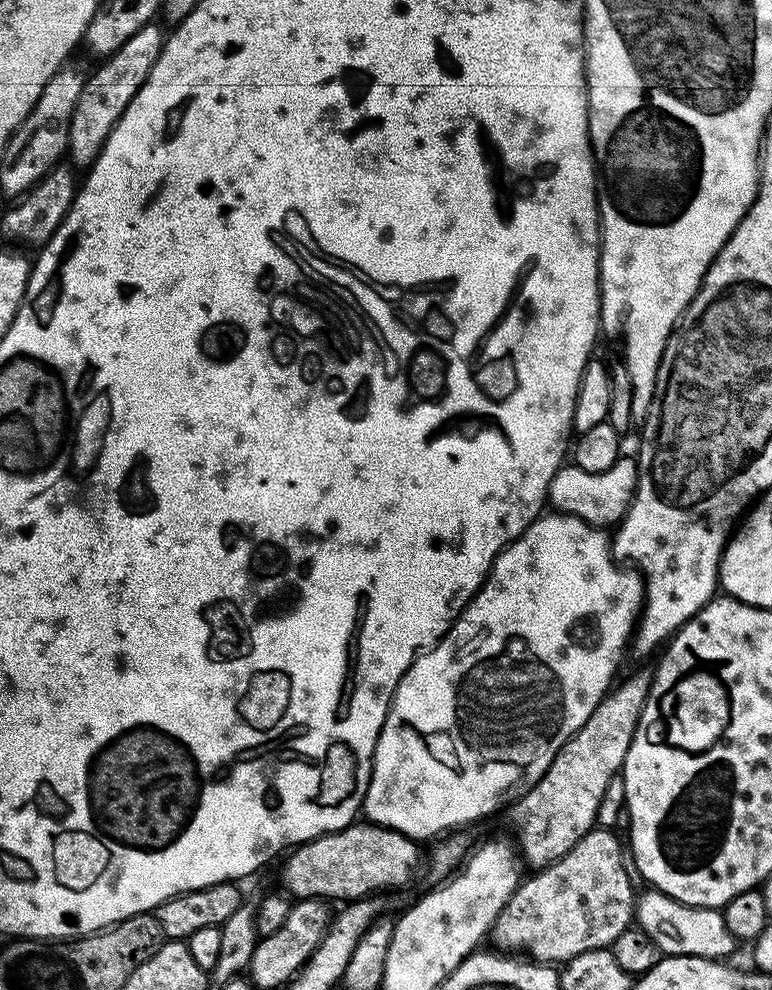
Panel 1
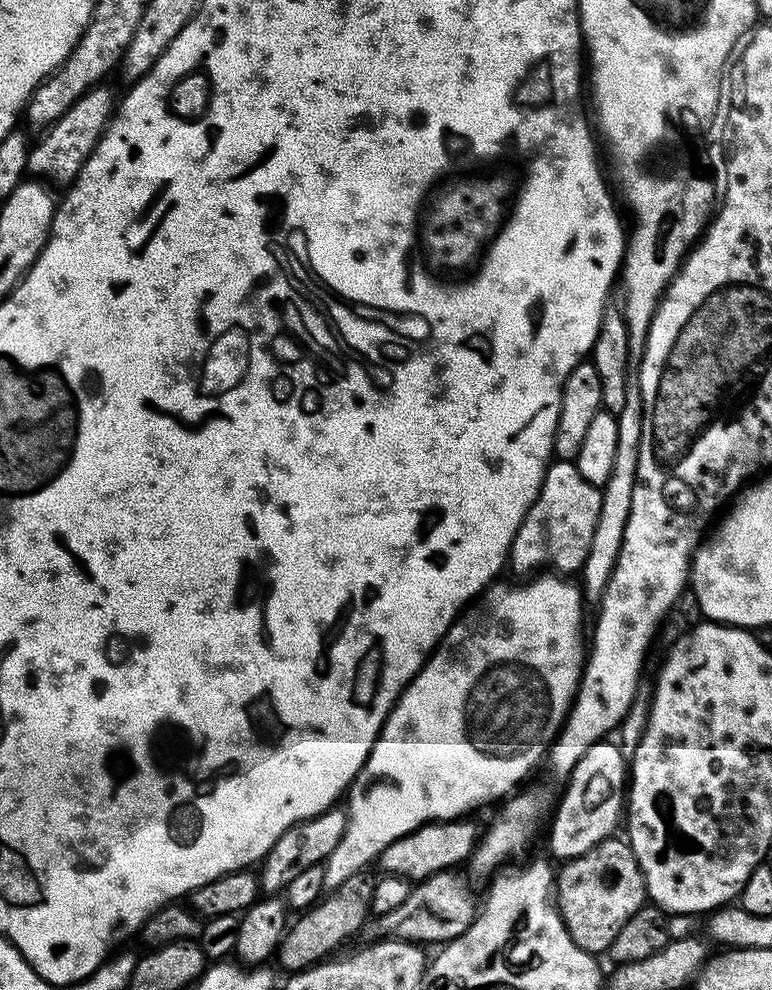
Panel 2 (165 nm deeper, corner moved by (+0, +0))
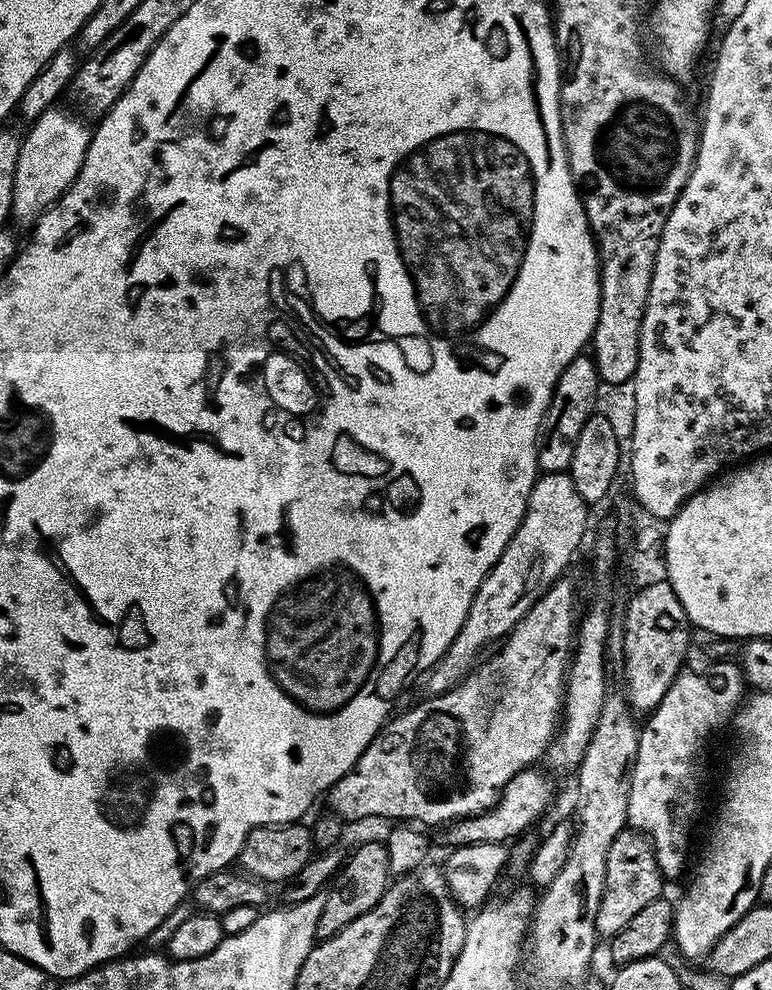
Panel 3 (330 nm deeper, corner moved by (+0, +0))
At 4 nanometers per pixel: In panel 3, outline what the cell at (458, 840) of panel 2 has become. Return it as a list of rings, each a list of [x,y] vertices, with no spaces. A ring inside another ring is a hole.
[[[533,766],[523,768],[510,782],[506,782],[503,792],[500,793],[500,801],[492,808],[487,808],[477,816],[467,816],[465,820],[453,820],[447,825],[444,840],[448,846],[457,846],[474,843],[498,843],[504,844],[515,836],[520,836],[544,811],[548,808],[548,799],[552,796],[552,788],[548,785],[550,779],[547,771]]]

